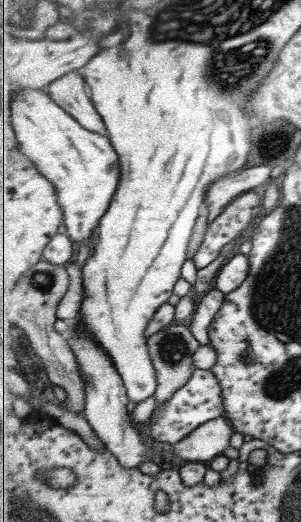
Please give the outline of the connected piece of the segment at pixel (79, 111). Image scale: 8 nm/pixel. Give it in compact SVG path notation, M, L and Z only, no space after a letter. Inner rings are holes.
M77 70L53 81L47 90L56 104L71 114L81 126L99 134L107 130L103 117L95 109L92 97L87 92L86 80Z

